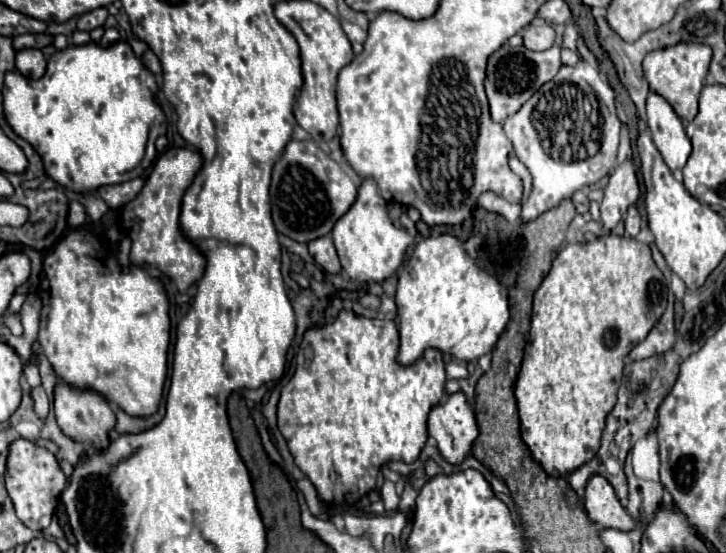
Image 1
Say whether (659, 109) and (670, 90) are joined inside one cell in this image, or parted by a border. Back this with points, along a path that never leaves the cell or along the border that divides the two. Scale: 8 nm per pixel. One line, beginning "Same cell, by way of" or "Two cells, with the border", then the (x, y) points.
Two cells, with the border (650, 92), (657, 93), (668, 101), (676, 115), (685, 123)

